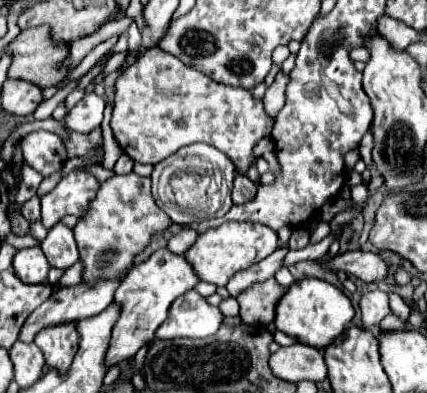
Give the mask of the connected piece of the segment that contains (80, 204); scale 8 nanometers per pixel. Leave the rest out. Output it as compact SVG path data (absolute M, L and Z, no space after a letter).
M84 169L72 171L50 193L42 197L44 227L50 229L64 215L74 215L74 217L86 215L88 205L96 197L98 189L100 189L100 181L92 173Z

